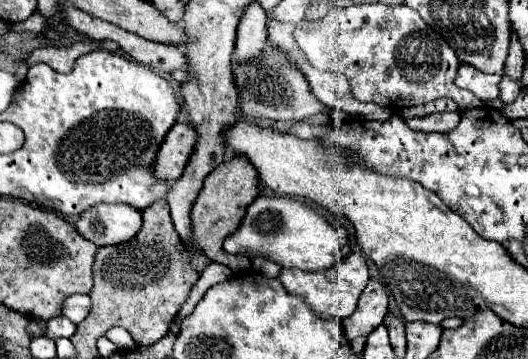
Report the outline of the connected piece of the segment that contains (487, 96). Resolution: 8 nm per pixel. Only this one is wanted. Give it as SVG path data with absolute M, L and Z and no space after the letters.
M463 63L459 67L459 75L455 77L455 85L471 91L479 101L491 101L499 97L499 75L485 75L475 71L475 67Z

